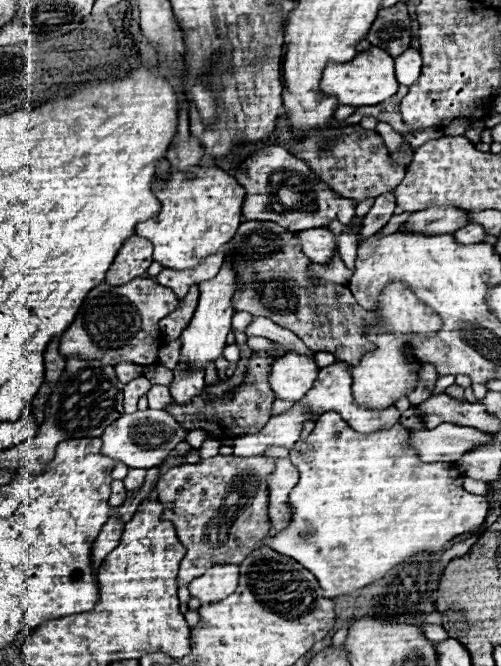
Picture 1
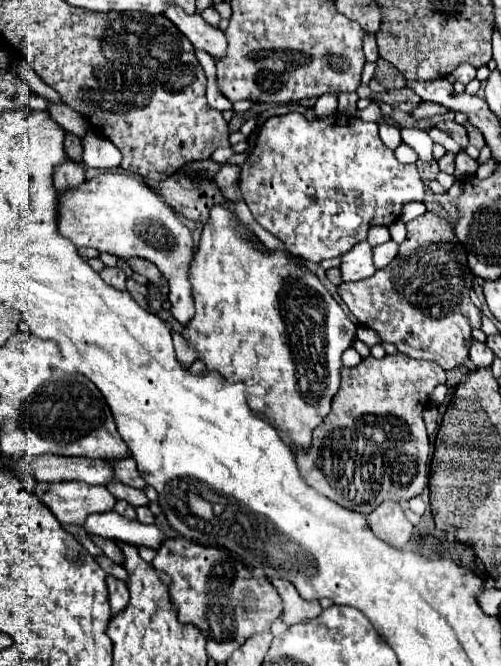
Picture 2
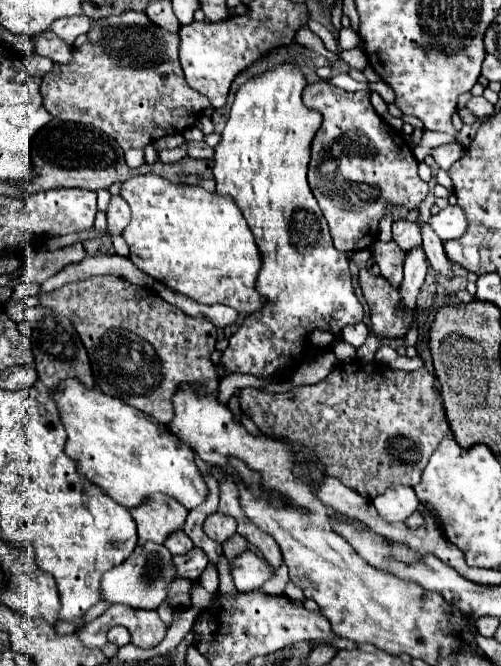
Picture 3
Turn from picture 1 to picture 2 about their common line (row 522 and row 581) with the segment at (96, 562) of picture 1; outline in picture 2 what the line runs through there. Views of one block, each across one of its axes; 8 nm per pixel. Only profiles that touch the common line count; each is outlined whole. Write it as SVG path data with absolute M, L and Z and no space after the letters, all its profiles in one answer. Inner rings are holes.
M106 576L106 584L108 584L108 596L110 596L112 614L118 614L128 604L128 588L126 588L126 584L122 580L118 580L114 576Z

